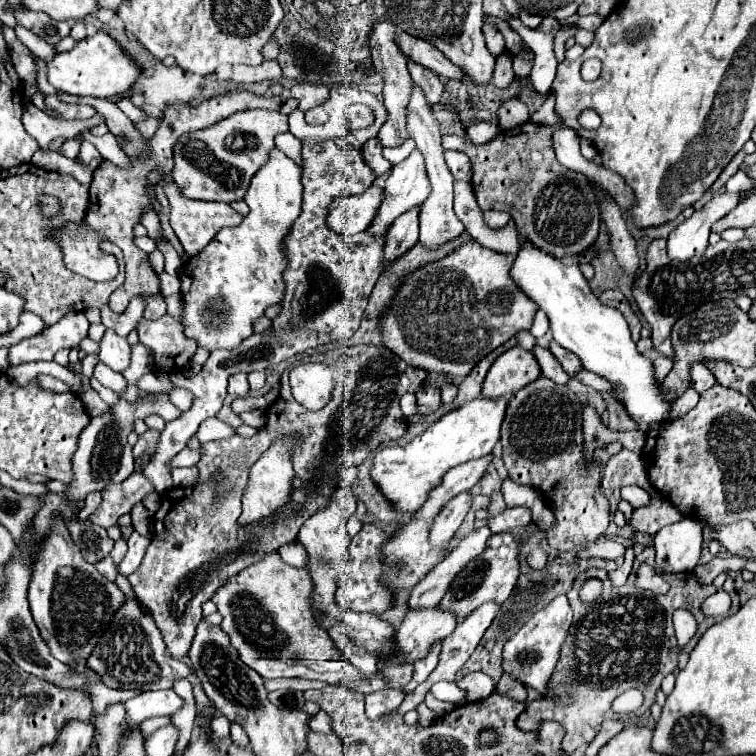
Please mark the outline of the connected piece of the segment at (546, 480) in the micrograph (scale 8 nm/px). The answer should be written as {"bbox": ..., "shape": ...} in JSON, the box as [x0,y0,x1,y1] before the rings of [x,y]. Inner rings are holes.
{"bbox":[501,377,609,551],"shape":[[[539,377],[519,389],[507,407],[501,425],[503,461],[509,477],[519,485],[535,485],[543,491],[555,513],[555,527],[547,531],[547,541],[557,551],[573,551],[605,535],[609,527],[609,501],[599,489],[597,463],[583,463],[581,401],[567,385],[557,385]]]}

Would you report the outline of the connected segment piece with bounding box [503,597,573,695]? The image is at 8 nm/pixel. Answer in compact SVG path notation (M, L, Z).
M555 597L547 607L539 609L527 625L523 625L511 641L507 641L503 649L503 671L521 681L527 687L533 687L537 693L547 695L549 679L555 671L557 659L561 655L561 647L569 635L569 627L573 623L573 609L567 603L567 597Z

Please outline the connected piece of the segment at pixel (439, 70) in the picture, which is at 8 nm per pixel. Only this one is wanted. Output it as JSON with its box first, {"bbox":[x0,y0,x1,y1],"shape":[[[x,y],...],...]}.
{"bbox":[397,33,463,81],"shape":[[[401,33],[397,37],[397,43],[399,43],[399,49],[403,51],[403,55],[431,71],[435,71],[437,75],[441,77],[447,77],[447,79],[455,79],[455,81],[463,81],[463,73],[457,65],[453,65],[437,47],[433,47],[431,43],[423,41],[423,39],[417,39],[417,37],[411,37],[407,33]]]}

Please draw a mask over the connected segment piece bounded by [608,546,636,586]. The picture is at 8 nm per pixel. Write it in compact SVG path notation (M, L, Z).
M628 547L624 556L625 561L623 563L623 566L608 573L608 577L614 585L622 586L626 583L628 576L631 573L635 556L636 555L632 547Z

